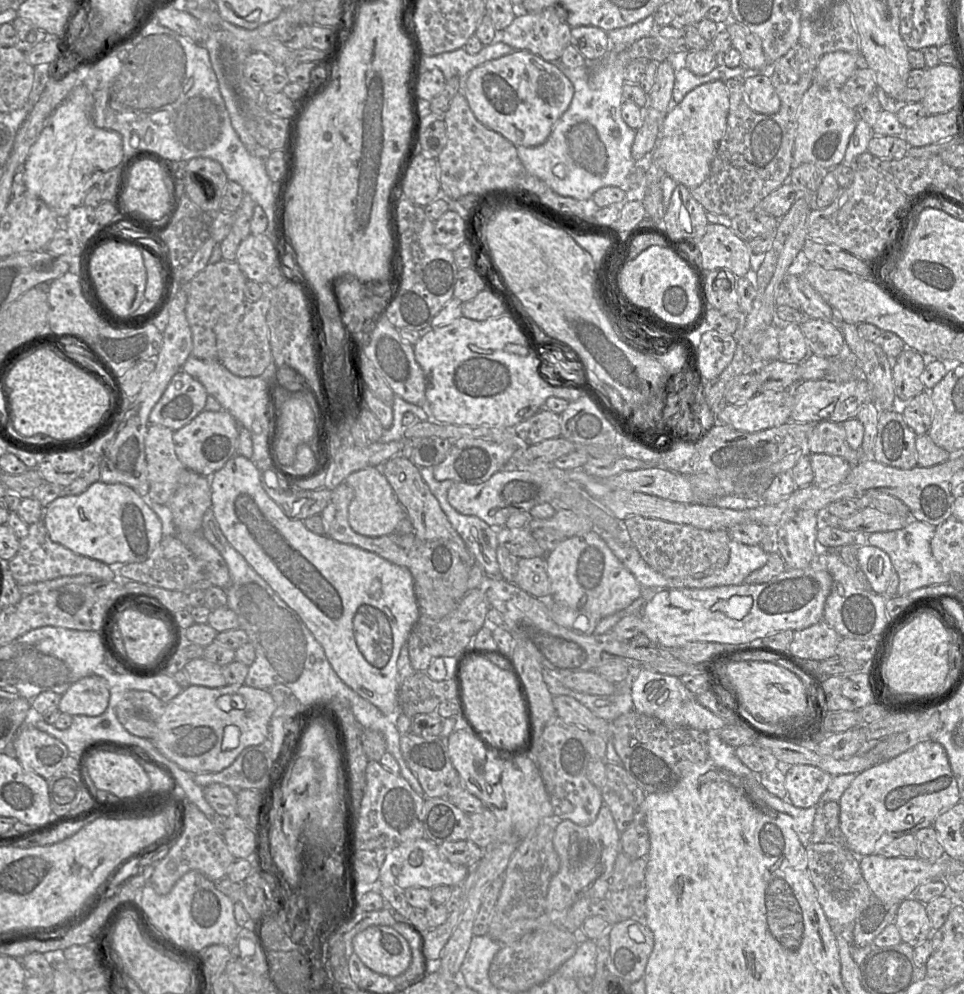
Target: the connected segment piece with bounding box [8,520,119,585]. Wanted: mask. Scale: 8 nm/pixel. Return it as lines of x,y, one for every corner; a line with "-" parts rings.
42,520
29,525
28,535
20,539
19,549
16,555
8,561
8,567
19,585
76,575
88,575
105,581
119,579
118,571
110,568
107,564
76,554
51,540

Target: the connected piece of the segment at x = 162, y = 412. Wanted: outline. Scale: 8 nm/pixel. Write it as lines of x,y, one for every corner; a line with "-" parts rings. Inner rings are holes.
181,370
173,376
153,407
149,422
177,431
205,409
207,397
205,387

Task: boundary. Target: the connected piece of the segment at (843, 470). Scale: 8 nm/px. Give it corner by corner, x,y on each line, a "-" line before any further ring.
810,454
810,463
814,473
813,484
828,488
843,481
852,465
844,458
828,454

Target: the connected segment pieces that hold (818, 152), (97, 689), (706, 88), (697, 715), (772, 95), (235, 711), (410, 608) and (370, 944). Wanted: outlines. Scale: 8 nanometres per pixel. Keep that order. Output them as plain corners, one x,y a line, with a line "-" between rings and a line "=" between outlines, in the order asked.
813,82
804,93
797,112
792,168
812,163
823,169
833,169
843,162
858,116
855,108
847,106
841,100
840,88
=
91,675
78,680
61,695
58,709
71,716
96,717
105,712
109,699
106,681
102,677
=
715,80
694,88
665,115
653,160
678,184
695,188
709,176
718,144
726,132
729,105
724,81
=
631,667
630,691
633,710
654,717
667,725
690,727
704,732
721,730
726,722
702,706
676,676
656,673
642,667
=
763,73
743,80
743,97
749,108
760,114
775,114
780,109
780,98
772,80
=
189,685
165,704
165,711
156,725
156,737
150,741
163,756
189,773
217,773
229,767
245,748
262,744
266,740
275,709
276,704
268,690
246,685
218,688
=
241,455
232,457
210,477
210,488
212,495
211,509
230,545
244,557
247,563
268,583
275,593
300,616
324,649
329,663
339,678
358,695
379,708
387,717
395,717
399,712
398,691
400,687
397,660
402,646
406,644
412,628
421,615
414,592
413,576
409,569
391,563
379,555
357,546
337,542
327,535
317,535
308,530
302,520
289,518
264,490
261,484
261,471
251,459
=
371,925
358,932
352,946
369,969
389,977
404,973
413,960
407,939
386,925

